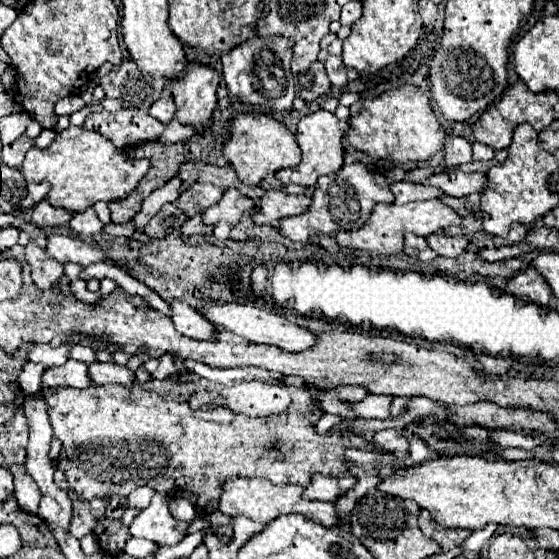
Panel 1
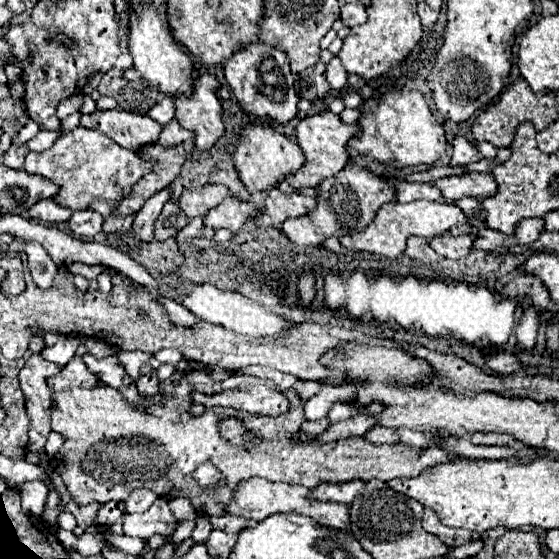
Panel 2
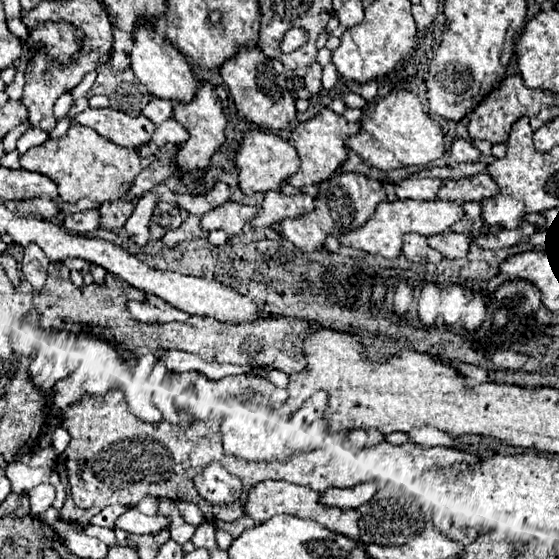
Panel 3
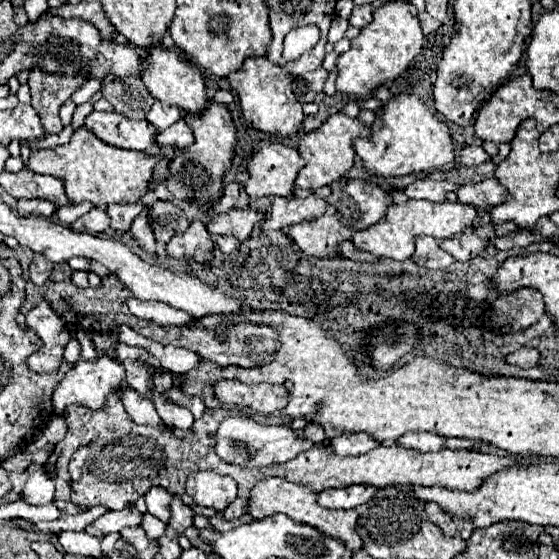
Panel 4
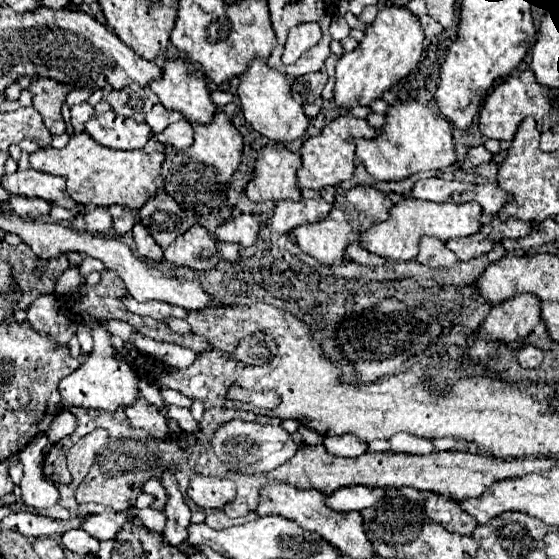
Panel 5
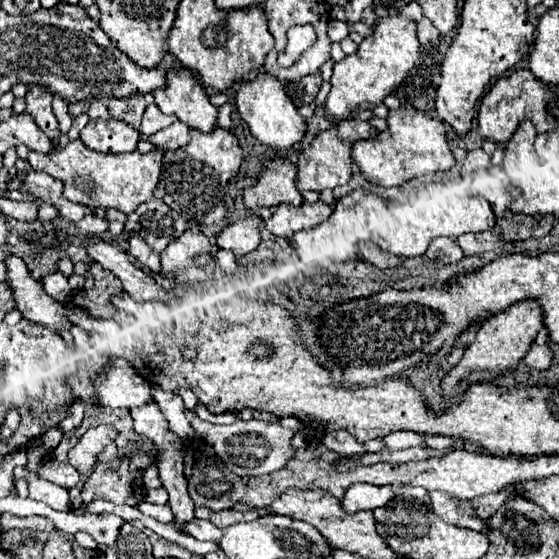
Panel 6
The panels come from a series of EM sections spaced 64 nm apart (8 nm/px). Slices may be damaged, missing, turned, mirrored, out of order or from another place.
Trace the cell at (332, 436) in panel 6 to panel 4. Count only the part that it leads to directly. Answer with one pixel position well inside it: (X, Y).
(349, 445)

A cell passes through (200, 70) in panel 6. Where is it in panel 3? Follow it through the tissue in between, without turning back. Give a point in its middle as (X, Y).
(210, 27)

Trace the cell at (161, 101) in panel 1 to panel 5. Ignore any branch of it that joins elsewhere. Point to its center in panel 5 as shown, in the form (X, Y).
(158, 119)

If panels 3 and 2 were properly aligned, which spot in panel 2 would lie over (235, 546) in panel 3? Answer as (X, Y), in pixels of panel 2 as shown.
(229, 544)

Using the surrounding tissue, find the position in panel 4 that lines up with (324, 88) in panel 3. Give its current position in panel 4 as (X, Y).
(330, 90)

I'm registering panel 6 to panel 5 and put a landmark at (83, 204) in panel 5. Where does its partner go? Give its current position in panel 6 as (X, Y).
(78, 206)

